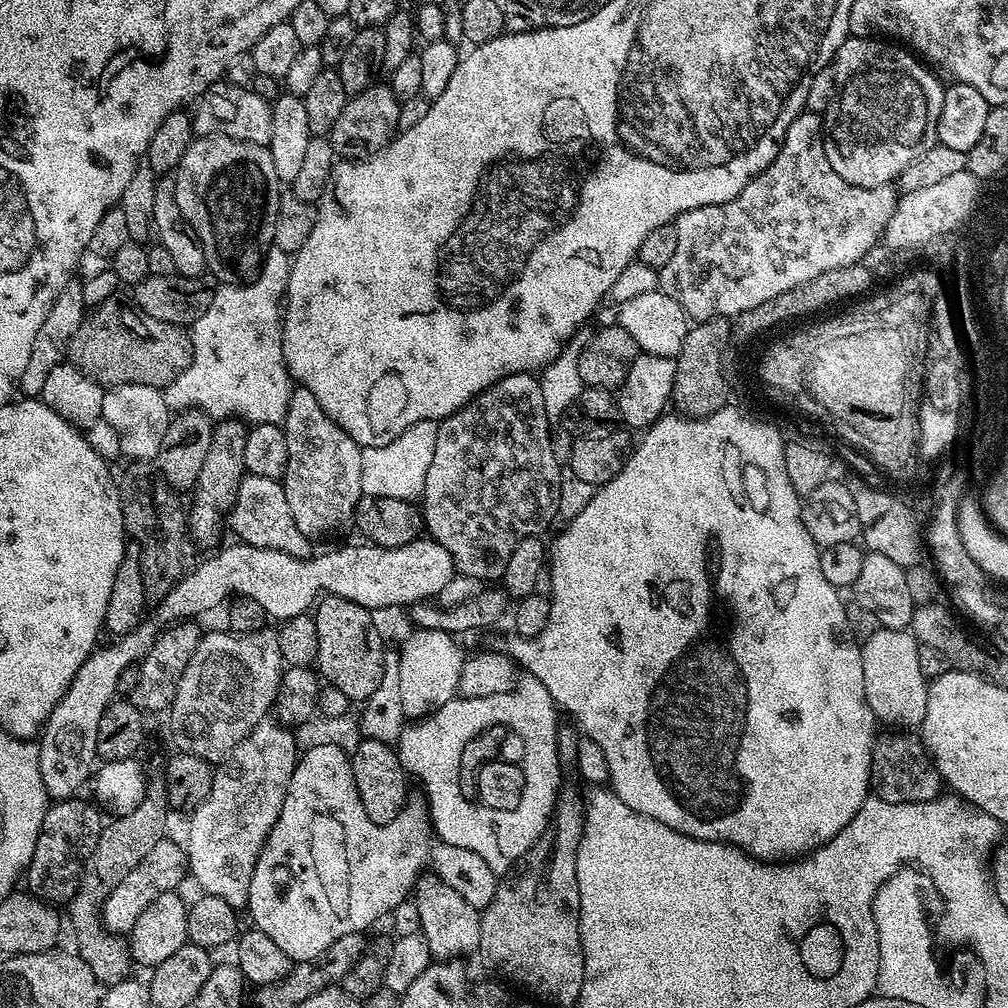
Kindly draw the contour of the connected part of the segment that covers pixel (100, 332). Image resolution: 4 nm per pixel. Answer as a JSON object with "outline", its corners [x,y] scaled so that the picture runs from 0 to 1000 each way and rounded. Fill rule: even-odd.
{"outline":[[[112,296],[94,303],[84,313],[67,341],[66,356],[104,386],[136,381],[162,387],[185,368],[190,352],[190,334],[180,322],[149,315]]]}

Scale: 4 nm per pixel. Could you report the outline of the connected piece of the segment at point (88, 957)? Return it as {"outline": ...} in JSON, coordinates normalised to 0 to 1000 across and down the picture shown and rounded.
{"outline":[[[145,792],[133,805],[116,809],[117,812],[112,817],[107,815],[102,818],[96,837],[83,856],[82,865],[79,866],[75,878],[75,885],[65,897],[65,902],[67,901],[65,913],[66,916],[67,913],[71,916],[71,925],[75,928],[76,938],[79,939],[76,940],[77,947],[85,954],[85,958],[89,958],[95,975],[100,978],[110,978],[128,971],[130,964],[127,963],[133,960],[128,934],[122,928],[109,924],[103,918],[103,896],[113,883],[113,879],[117,879],[117,875],[121,875],[121,871],[125,871],[125,867],[129,867],[129,863],[133,863],[133,859],[137,859],[137,855],[141,855],[141,851],[145,851],[145,846],[153,840],[153,835],[164,832],[163,820],[167,817],[169,806],[162,797],[159,798],[150,798],[150,793]]]}

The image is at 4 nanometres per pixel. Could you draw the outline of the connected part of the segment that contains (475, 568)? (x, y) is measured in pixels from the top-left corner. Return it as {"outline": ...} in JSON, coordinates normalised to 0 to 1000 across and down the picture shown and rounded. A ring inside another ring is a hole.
{"outline":[[[509,369],[506,373],[497,373],[493,381],[486,382],[471,397],[464,398],[453,409],[448,409],[436,418],[433,426],[431,454],[427,458],[427,466],[421,475],[419,520],[424,531],[438,540],[446,550],[451,566],[455,570],[465,571],[466,574],[477,577],[495,576],[502,565],[502,558],[506,558],[506,550],[510,550],[514,530],[539,529],[539,524],[551,514],[552,507],[556,504],[556,460],[552,457],[551,446],[548,445],[548,429],[544,424],[546,424],[546,418],[542,411],[542,403],[538,403],[538,383],[535,376],[527,369]]]}

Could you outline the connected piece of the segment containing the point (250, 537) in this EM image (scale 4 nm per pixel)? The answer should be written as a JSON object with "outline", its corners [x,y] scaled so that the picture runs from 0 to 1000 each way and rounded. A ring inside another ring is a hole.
{"outline":[[[243,471],[237,482],[235,496],[228,506],[228,524],[229,526],[231,524],[234,528],[234,534],[237,537],[252,543],[282,548],[290,553],[300,556],[309,555],[312,550],[312,546],[310,546],[310,542],[312,542],[311,537],[305,534],[305,532],[300,530],[298,525],[296,525],[294,517],[290,512],[290,507],[286,501],[286,496],[284,496],[281,479],[278,476]]]}

